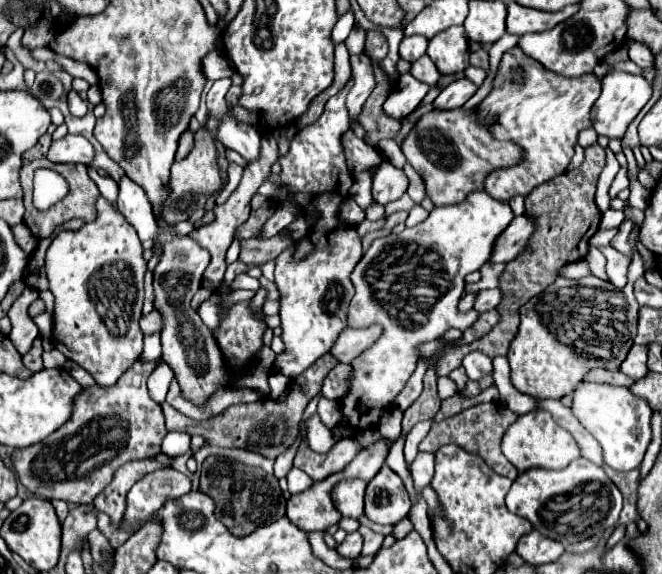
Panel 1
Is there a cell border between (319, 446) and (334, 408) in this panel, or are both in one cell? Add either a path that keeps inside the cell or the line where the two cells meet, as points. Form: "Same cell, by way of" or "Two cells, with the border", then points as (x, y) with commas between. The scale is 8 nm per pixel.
Two cells, with the border (317, 414), (320, 416), (322, 423), (324, 423), (324, 425), (326, 425), (328, 429), (334, 429)

